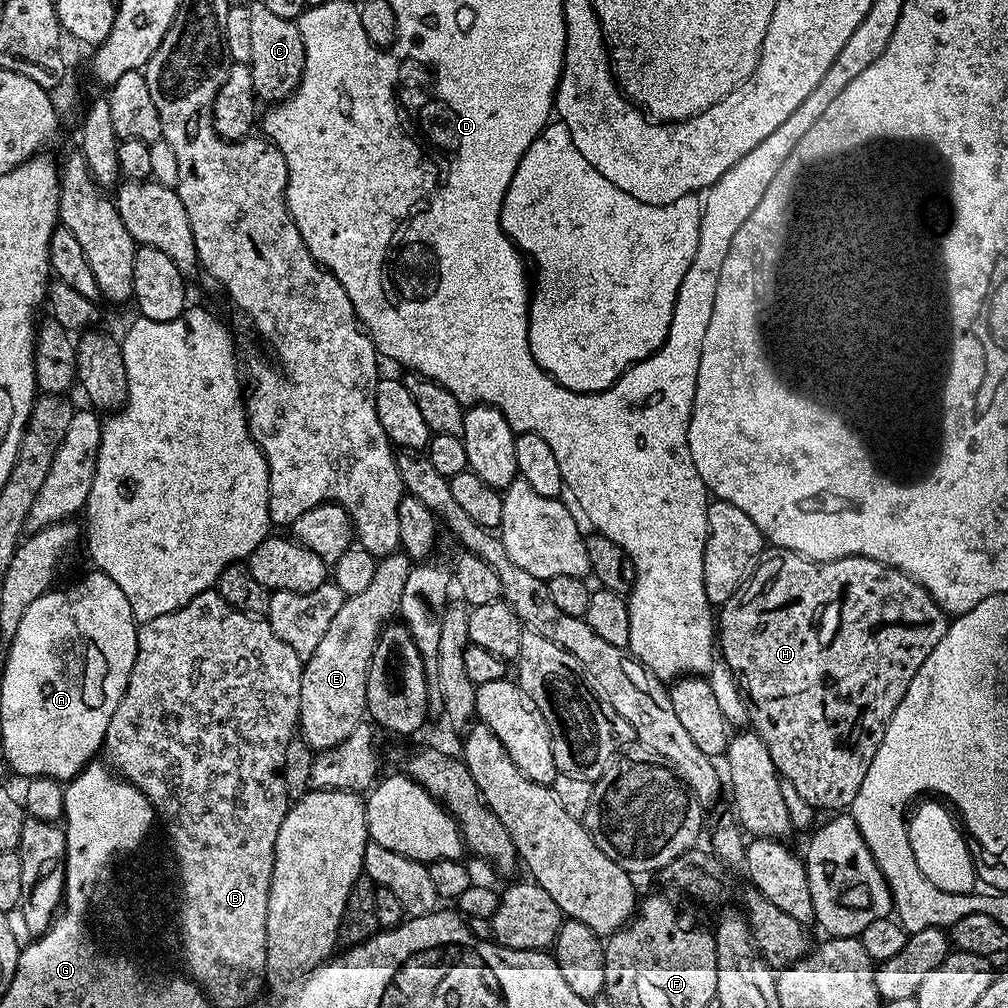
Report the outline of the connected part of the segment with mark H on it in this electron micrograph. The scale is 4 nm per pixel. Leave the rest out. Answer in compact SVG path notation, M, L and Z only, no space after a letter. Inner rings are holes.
M785 548L773 551L773 553L773 556L765 555L755 565L754 571L747 577L740 591L734 593L719 609L718 652L722 661L733 672L748 707L751 727L756 735L762 738L762 742L766 742L770 750L770 758L774 758L776 771L787 781L790 788L790 783L792 783L793 790L806 803L813 804L816 808L848 810L851 809L854 798L862 786L866 770L874 758L874 750L879 749L884 727L892 721L892 715L898 710L922 662L926 662L934 646L938 646L938 642L942 642L942 638L947 634L950 620L938 606L938 602L934 602L932 595L921 584L914 582L897 568L891 568L889 564L874 562L870 558L861 556L847 556L837 560L812 560L809 556L803 556Z

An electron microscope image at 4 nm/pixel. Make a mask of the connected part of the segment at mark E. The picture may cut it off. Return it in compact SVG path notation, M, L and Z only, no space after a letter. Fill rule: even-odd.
M401 550L390 556L379 557L370 586L345 599L342 610L334 614L326 635L322 637L322 642L318 642L314 654L303 661L298 732L313 750L338 746L338 742L345 740L365 719L370 658L385 624L400 611L402 590L406 587L406 578L410 575L412 566L413 561Z

